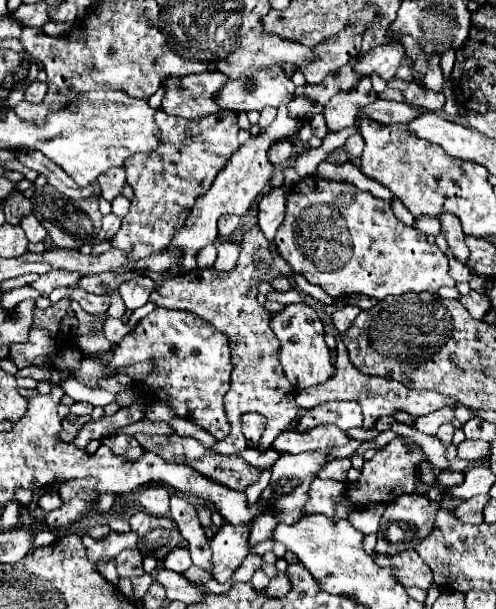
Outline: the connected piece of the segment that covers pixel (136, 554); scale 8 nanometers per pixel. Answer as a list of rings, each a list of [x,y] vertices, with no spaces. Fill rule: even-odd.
[[[123,550],[117,558],[115,558],[115,564],[117,564],[117,574],[119,574],[119,580],[121,578],[137,578],[137,576],[143,576],[143,554],[139,550]]]

